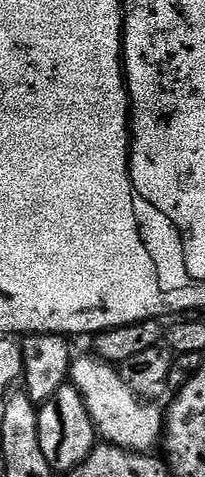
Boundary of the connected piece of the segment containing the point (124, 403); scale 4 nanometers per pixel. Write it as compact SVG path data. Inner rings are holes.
M95 355L78 356L71 370L71 384L79 390L85 400L89 418L93 420L93 428L108 444L117 445L120 449L128 449L134 453L148 454L158 448L163 437L163 413L157 410L156 404L136 397L125 386L118 366L108 365Z

